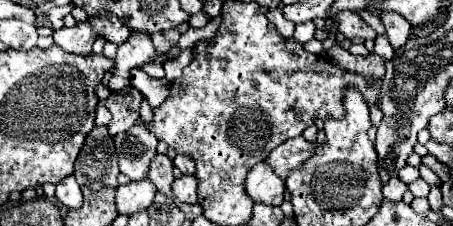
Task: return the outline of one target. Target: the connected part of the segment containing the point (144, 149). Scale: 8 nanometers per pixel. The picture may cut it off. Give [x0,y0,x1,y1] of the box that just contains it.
[114,125,158,181]

